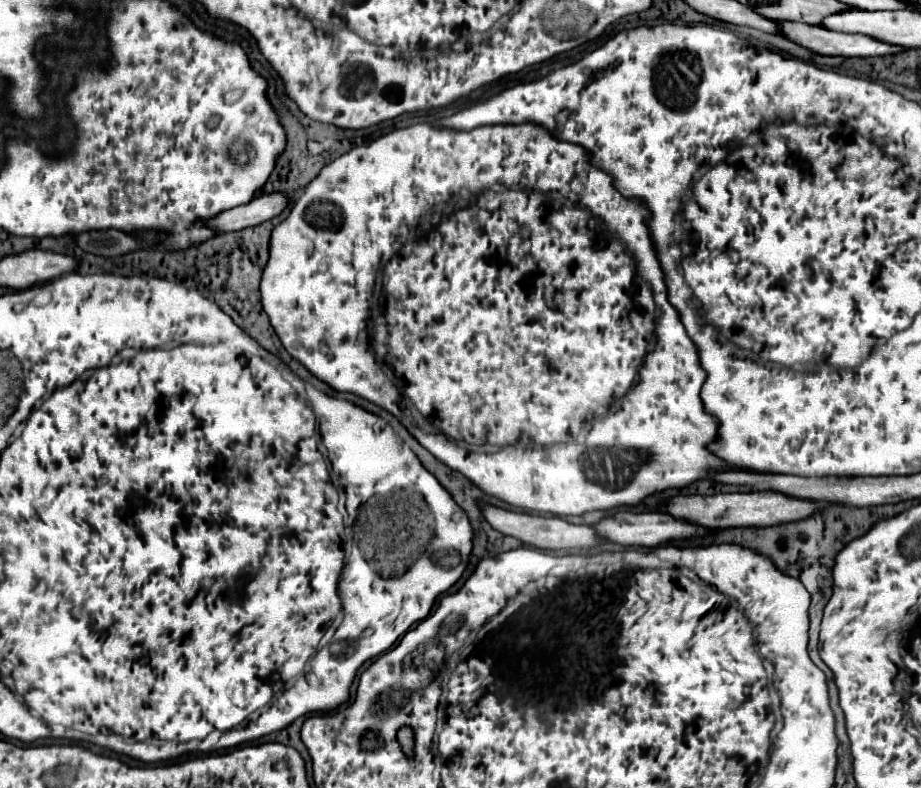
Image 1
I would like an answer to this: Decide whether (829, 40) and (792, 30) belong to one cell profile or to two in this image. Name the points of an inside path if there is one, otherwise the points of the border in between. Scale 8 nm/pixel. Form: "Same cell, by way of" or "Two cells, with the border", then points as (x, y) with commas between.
Same cell, by way of (811, 35)

